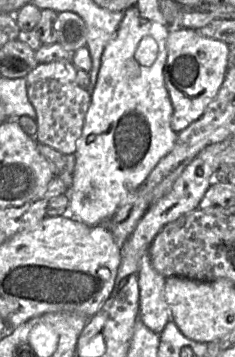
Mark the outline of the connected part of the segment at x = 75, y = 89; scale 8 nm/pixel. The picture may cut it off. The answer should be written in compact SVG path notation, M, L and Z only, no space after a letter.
M59 60L39 63L26 76L28 98L37 114L35 139L65 155L76 151L92 96L77 83L77 70L72 61Z

